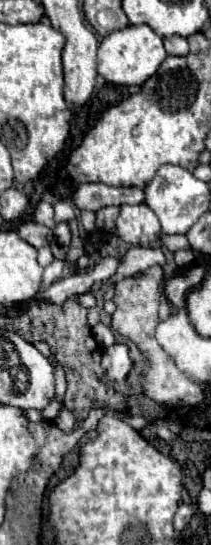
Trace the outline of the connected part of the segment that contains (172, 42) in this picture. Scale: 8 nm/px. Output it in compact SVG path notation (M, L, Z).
M166 37L164 39L164 49L168 55L188 55L188 41L184 37Z

